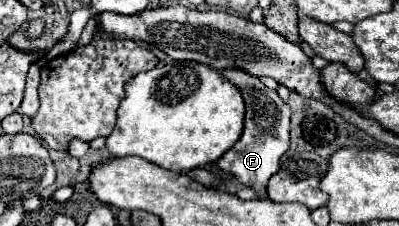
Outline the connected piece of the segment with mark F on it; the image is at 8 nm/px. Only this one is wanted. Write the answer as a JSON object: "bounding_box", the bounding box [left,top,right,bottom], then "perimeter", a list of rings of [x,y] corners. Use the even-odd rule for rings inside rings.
{"bounding_box":[217,70,289,198],"perimeter":[[[221,70],[223,76],[231,84],[235,84],[245,100],[247,112],[245,112],[245,130],[243,136],[237,140],[237,144],[227,150],[217,166],[223,172],[231,172],[241,180],[245,186],[251,186],[257,190],[259,198],[267,198],[265,188],[269,178],[279,170],[279,158],[289,148],[289,106],[279,98],[279,94],[271,88],[267,88],[259,78],[247,74],[245,70]]]}

